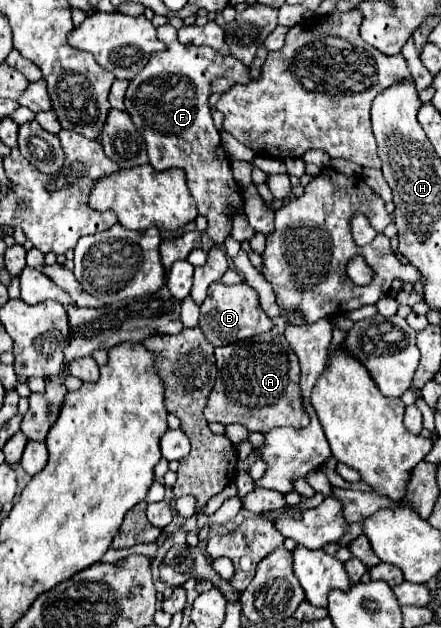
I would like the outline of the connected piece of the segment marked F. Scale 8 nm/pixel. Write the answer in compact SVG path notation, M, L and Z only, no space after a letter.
M162 25L158 29L158 39L166 43L166 51L152 53L148 65L130 81L128 91L126 91L126 113L130 115L132 123L142 131L142 137L146 141L148 149L148 159L150 165L156 171L166 171L170 167L180 167L186 171L188 177L188 189L192 197L196 199L198 213L208 219L206 233L214 241L214 245L224 245L224 241L232 233L232 223L238 215L244 215L242 207L242 195L240 187L236 185L230 169L230 159L222 151L220 143L220 133L212 123L210 107L208 107L208 97L210 97L210 83L216 77L234 77L234 83L248 83L250 75L248 69L236 61L234 57L222 57L210 47L196 47L196 45L182 45L176 39L176 29L172 25Z

